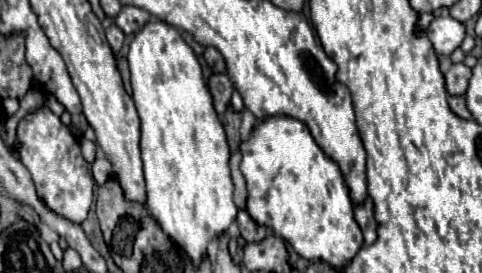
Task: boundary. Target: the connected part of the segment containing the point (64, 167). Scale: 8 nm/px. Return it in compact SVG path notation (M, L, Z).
M42 106L28 112L20 120L16 134L18 134L16 140L20 144L20 150L18 150L20 162L32 174L38 196L46 202L50 210L66 216L72 222L78 222L78 224L84 222L92 204L94 178L88 168L88 162L80 152L80 142L72 136L68 126L62 124L52 110Z

